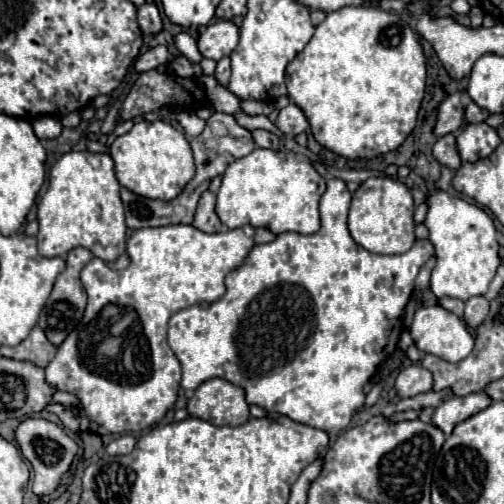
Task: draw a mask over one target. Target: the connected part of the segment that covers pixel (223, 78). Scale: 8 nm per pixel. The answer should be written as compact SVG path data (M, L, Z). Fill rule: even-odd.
M224 57L224 59L218 61L214 77L216 77L216 81L218 81L222 87L228 85L228 81L230 81L230 59L228 59L228 57Z

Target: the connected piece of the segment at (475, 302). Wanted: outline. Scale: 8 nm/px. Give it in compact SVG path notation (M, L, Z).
M470 297L466 301L466 309L464 309L464 319L468 323L468 327L476 329L488 315L488 301L484 297Z

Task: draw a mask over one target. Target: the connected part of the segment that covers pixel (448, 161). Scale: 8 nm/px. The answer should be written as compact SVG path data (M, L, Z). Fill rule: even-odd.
M448 133L448 135L440 137L440 139L436 141L432 153L434 153L434 157L436 157L436 161L438 161L440 165L446 165L446 167L450 167L450 169L458 169L458 167L462 165L460 155L458 155L458 151L456 151L456 135L454 135L454 133Z

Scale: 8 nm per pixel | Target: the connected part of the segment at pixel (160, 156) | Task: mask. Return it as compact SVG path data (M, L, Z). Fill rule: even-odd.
M162 119L136 121L128 133L114 139L110 145L110 157L114 159L114 173L118 183L148 199L170 201L178 197L184 185L194 177L194 157L188 139L182 131L174 129Z

